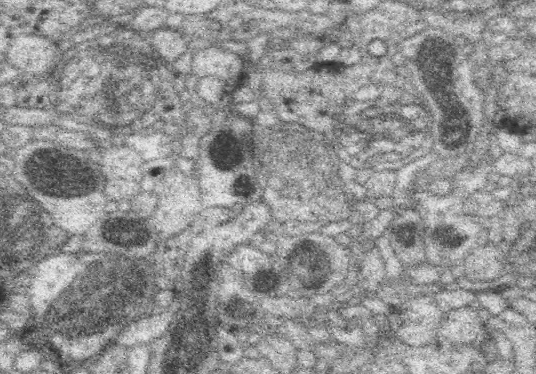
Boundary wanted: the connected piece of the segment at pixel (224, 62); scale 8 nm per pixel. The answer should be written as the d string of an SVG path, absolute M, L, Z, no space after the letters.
M209 46L201 50L193 50L193 74L205 76L213 74L221 80L237 78L243 72L243 62L239 56L221 50L219 46Z

